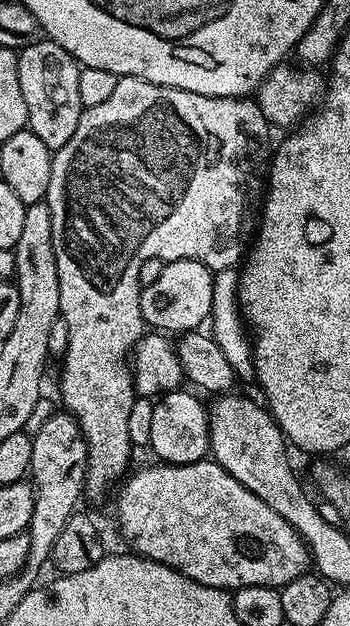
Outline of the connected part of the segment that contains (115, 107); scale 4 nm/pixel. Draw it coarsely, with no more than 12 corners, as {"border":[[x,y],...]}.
{"border":[[123,76],[53,153],[61,407],[131,467],[140,266],[247,255],[257,99]]}

